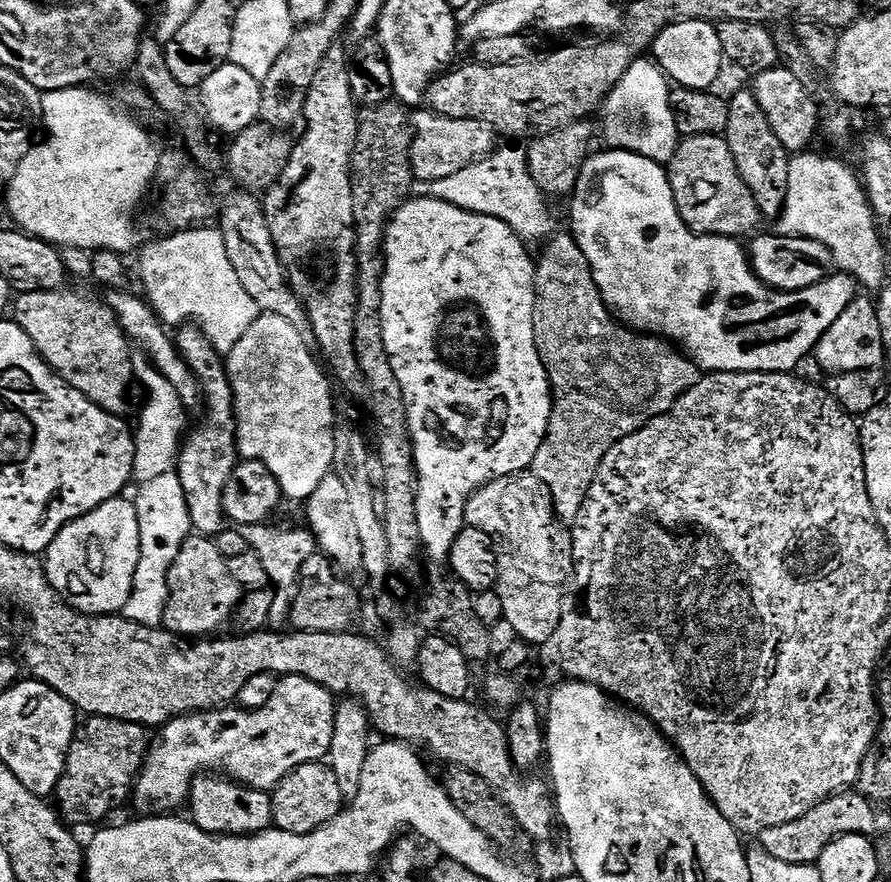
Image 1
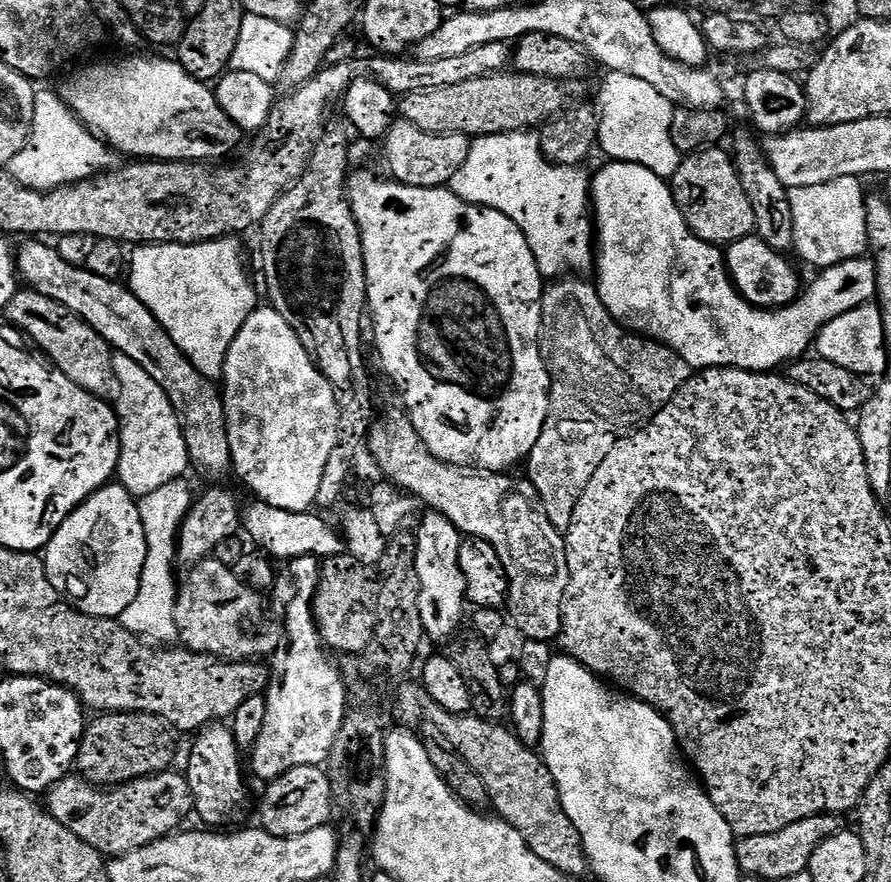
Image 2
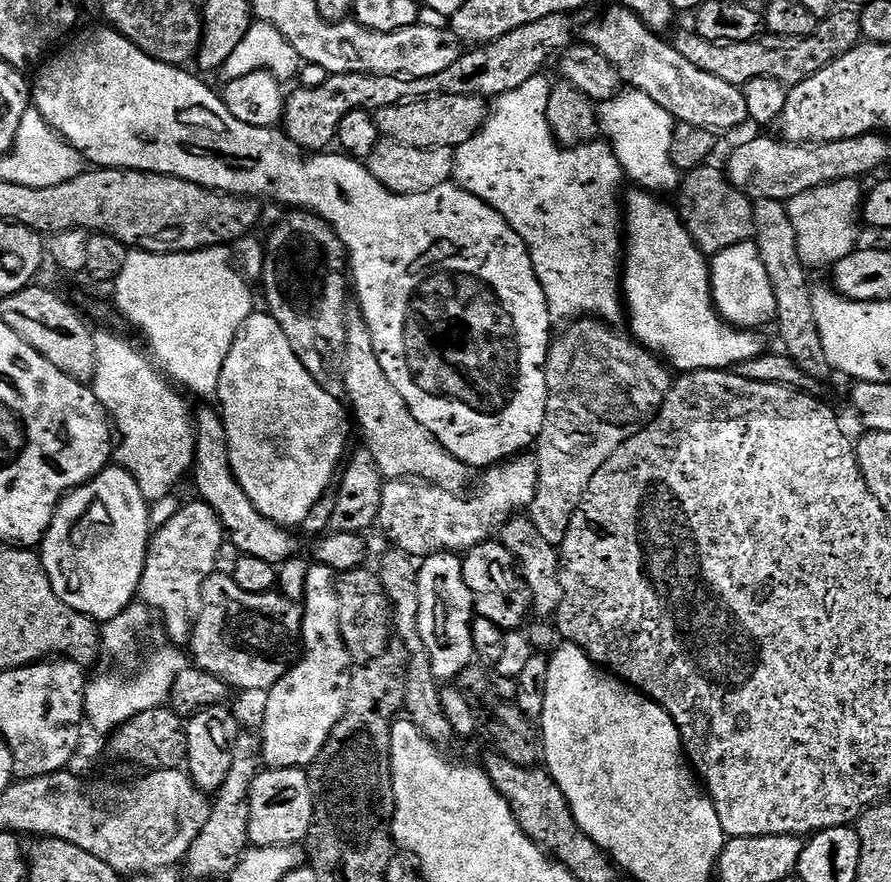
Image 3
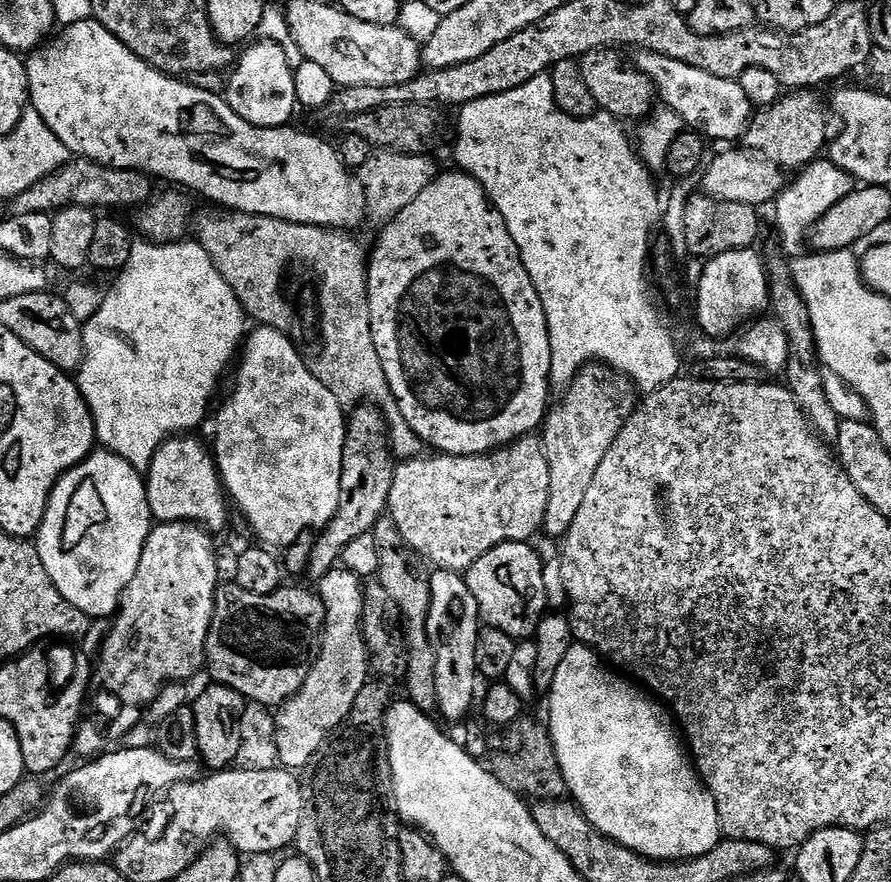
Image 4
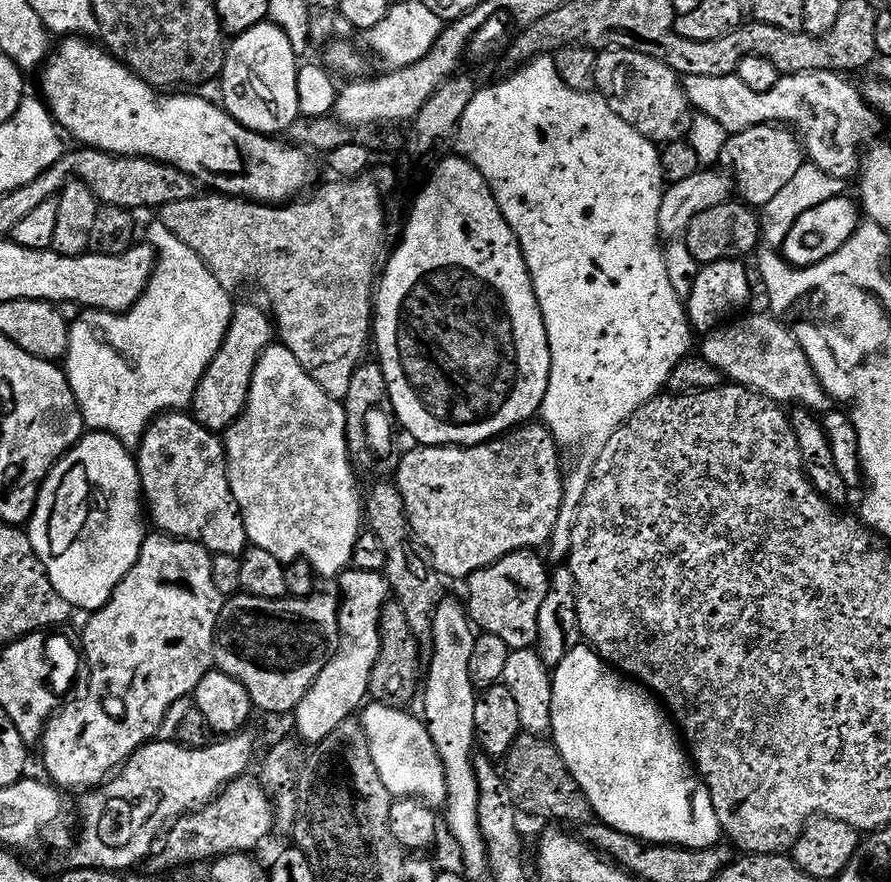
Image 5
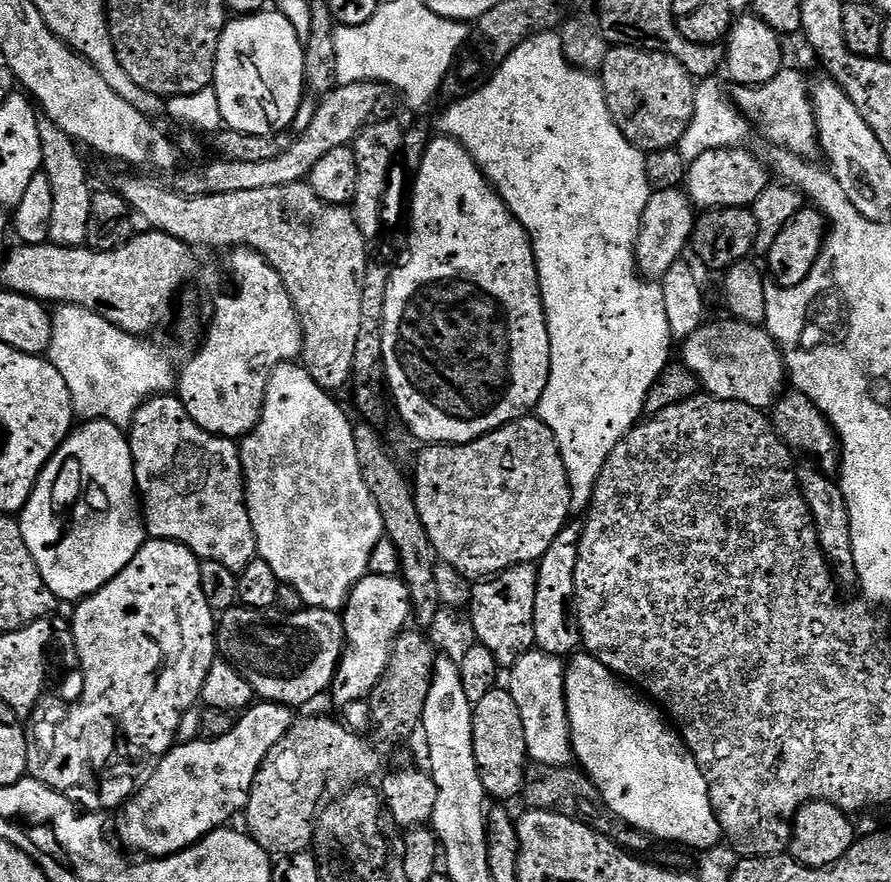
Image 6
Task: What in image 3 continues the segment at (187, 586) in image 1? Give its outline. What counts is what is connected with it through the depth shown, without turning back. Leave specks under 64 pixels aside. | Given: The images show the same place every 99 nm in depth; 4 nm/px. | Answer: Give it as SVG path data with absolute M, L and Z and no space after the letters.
M213 574L210 578L206 578L204 588L202 589L202 598L200 599L200 611L192 625L192 635L190 637L190 656L194 661L195 667L200 668L204 672L210 672L224 681L231 689L241 688L244 692L260 692L267 693L269 688L273 688L279 680L285 676L289 668L300 658L302 651L302 641L304 638L304 610L299 603L289 600L287 595L281 594L279 591L273 590L263 592L262 594L250 594L250 590L242 590L242 586L238 586L238 582L234 582L232 576L221 576Z

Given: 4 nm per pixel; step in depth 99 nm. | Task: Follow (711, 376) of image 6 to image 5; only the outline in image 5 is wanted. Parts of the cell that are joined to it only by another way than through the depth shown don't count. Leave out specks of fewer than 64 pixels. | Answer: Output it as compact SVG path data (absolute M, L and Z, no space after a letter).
M768 312L741 318L735 319L734 324L713 329L703 337L700 354L704 360L723 373L731 383L760 392L776 403L790 402L817 414L831 411L834 402L810 366L791 327Z

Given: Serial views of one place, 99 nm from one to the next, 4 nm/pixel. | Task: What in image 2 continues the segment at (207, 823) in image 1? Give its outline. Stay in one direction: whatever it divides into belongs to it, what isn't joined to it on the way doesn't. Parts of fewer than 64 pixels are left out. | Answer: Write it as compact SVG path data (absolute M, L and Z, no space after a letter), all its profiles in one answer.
M224 722L209 724L193 740L196 741L192 744L192 757L189 758L188 769L186 769L188 785L192 791L192 807L195 815L197 817L200 815L208 823L205 825L220 830L223 829L223 824L232 824L243 814L244 803L248 800L248 792L244 789L244 772L246 776L246 768L245 765L244 768L240 765L242 750L236 744L231 727Z

